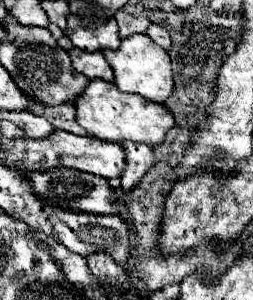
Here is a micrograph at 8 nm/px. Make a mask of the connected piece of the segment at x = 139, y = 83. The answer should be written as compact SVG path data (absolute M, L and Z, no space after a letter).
M134 33L126 39L120 41L120 47L114 51L102 51L108 65L114 71L114 83L120 91L124 93L138 93L154 103L164 103L172 91L174 91L174 81L172 81L172 65L168 53L150 41L148 35L144 33Z

